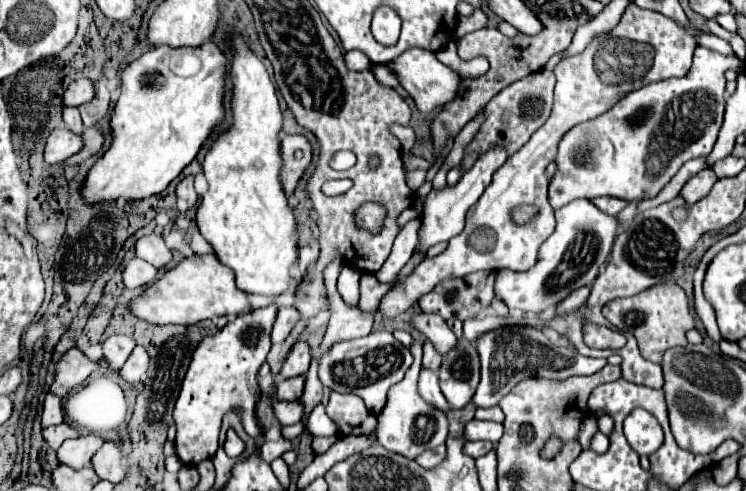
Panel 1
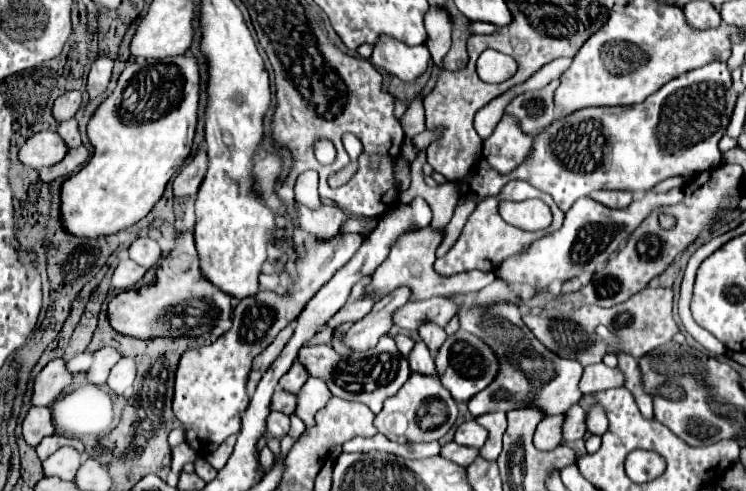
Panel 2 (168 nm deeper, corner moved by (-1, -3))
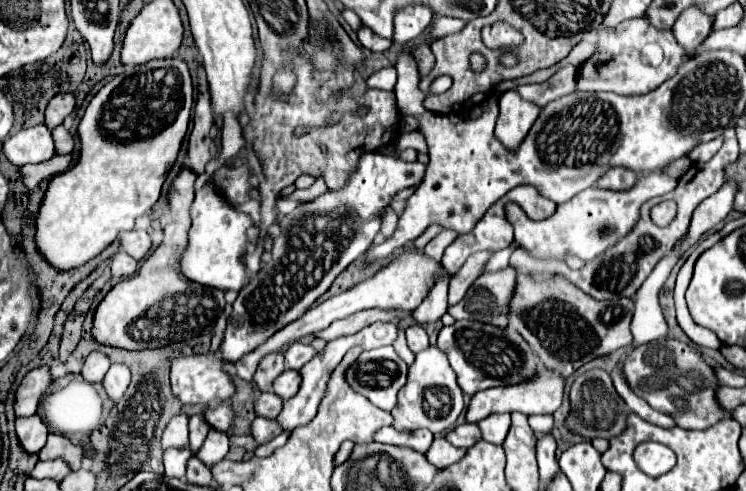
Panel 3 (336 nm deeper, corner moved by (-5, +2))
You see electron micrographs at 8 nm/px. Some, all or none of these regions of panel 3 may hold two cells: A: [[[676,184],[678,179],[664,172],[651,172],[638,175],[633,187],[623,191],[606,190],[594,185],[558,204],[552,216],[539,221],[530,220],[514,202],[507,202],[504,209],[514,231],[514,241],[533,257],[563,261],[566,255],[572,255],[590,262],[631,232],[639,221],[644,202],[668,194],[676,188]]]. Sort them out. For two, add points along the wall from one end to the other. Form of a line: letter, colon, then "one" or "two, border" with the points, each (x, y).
A: one

